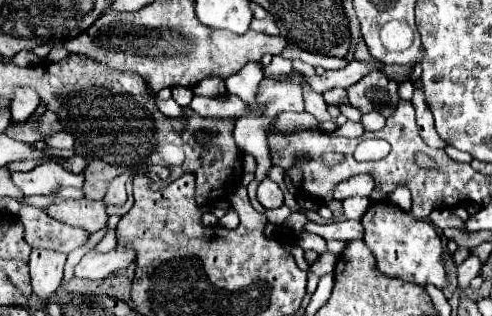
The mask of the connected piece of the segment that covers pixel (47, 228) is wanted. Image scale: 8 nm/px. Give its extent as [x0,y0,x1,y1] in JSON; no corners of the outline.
[18,205,88,253]

